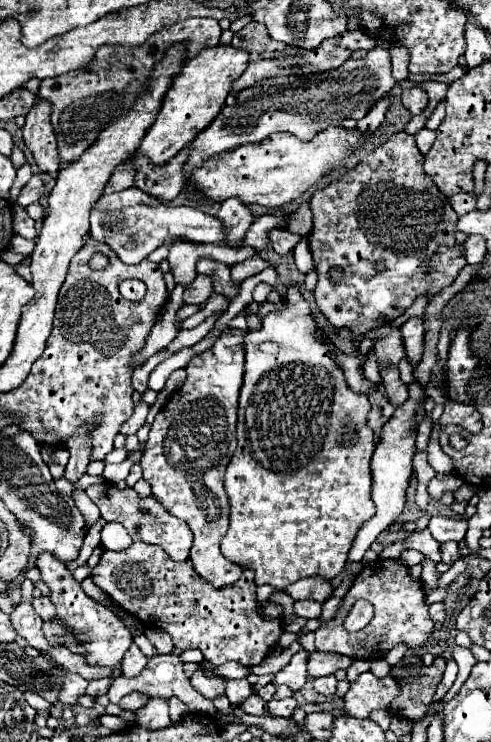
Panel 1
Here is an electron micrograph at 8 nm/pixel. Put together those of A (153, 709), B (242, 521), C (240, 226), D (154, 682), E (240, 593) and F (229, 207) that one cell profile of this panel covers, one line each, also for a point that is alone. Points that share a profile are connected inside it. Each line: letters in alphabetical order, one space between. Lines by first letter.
A
B
C F
D
E

